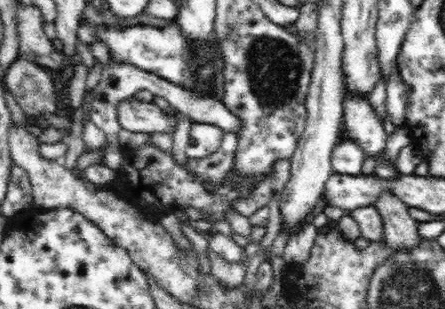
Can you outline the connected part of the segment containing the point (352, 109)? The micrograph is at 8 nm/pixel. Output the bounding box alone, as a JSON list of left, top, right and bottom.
[343,96,388,157]

